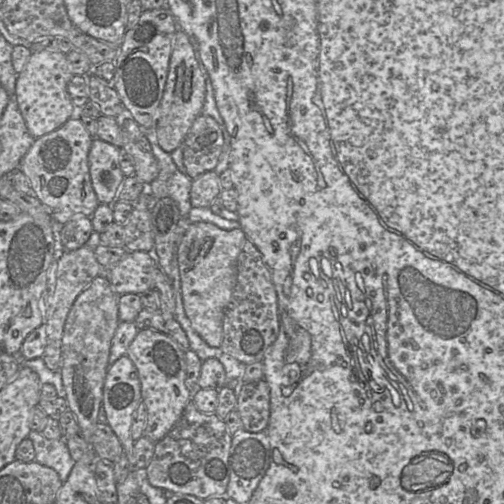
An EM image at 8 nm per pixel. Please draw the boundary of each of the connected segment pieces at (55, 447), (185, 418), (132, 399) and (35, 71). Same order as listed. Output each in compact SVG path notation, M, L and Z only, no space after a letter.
M31 430L28 437L34 445L35 461L54 469L64 483L76 463L65 440L48 439L42 432L35 430Z
M191 400L174 428L155 443L153 457L145 468L146 478L152 486L165 492L189 494L202 500L212 496L225 496L229 482L228 459L231 441L232 435L229 434L225 422L216 413L206 414L199 411Z
M127 355L121 356L107 370L102 407L106 411L107 424L123 446L123 454L135 468L136 458L133 454L135 440L131 435L131 425L133 414L141 403L141 383L137 369Z
M32 52L24 69L18 73L14 99L30 134L36 139L60 128L74 117L75 106L67 91L73 73L67 58L60 52Z

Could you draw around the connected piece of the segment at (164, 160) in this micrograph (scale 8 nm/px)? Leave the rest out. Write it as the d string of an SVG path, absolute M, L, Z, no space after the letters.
M142 128L143 134L147 137L151 144L151 151L158 162L158 175L148 184L148 192L152 197L163 198L169 197L177 204L180 219L178 220L178 246L181 238L186 232L190 224L195 222L208 222L216 225L224 230L240 228L240 224L235 220L222 218L211 211L210 208L194 207L190 200L190 189L192 180L186 174L182 173L171 158L170 153L165 152L159 145L157 136L153 128Z

